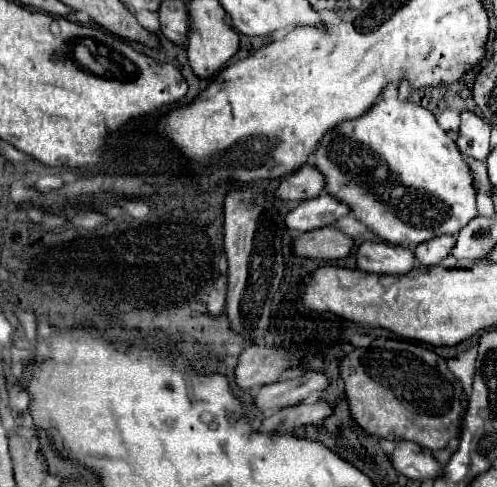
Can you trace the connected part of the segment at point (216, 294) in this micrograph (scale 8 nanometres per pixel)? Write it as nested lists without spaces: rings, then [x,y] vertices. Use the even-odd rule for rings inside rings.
[[[211,291],[207,301],[207,309],[213,317],[217,317],[223,310],[225,305],[225,291]]]

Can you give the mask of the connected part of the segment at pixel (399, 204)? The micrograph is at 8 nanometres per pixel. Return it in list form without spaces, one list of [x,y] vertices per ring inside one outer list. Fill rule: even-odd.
[[[387,86],[379,102],[361,118],[343,122],[335,132],[325,134],[311,160],[327,178],[325,192],[347,202],[367,228],[391,244],[421,244],[437,236],[455,236],[477,216],[473,176],[457,144],[439,128],[435,116],[411,102],[397,98],[397,86]]]

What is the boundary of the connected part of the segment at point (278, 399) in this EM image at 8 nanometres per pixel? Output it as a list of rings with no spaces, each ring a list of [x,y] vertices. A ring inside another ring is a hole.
[[[307,370],[303,376],[295,380],[285,380],[285,382],[263,386],[255,398],[255,404],[261,410],[269,410],[273,406],[293,406],[307,398],[321,396],[321,392],[327,386],[329,386],[329,378],[325,376],[325,372]]]

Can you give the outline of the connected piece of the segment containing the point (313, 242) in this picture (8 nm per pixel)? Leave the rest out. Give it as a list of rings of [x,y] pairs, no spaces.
[[[325,226],[295,238],[293,252],[297,256],[307,256],[307,258],[337,260],[337,258],[347,258],[351,254],[353,244],[355,240],[345,232],[337,230],[335,226]]]

